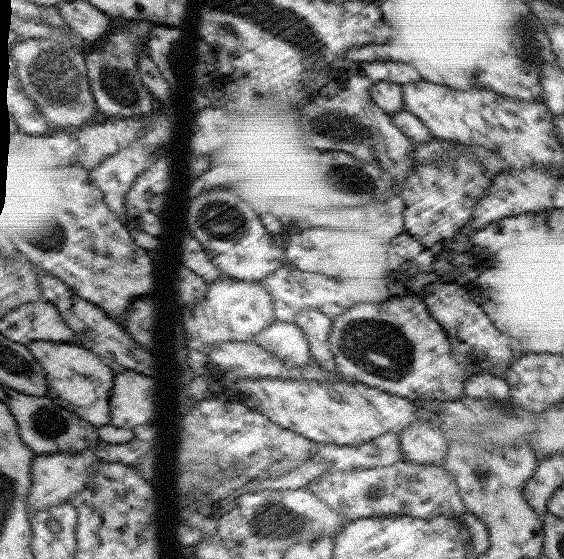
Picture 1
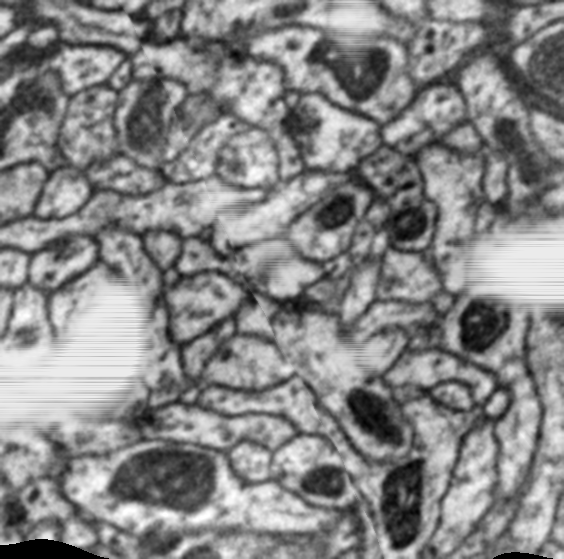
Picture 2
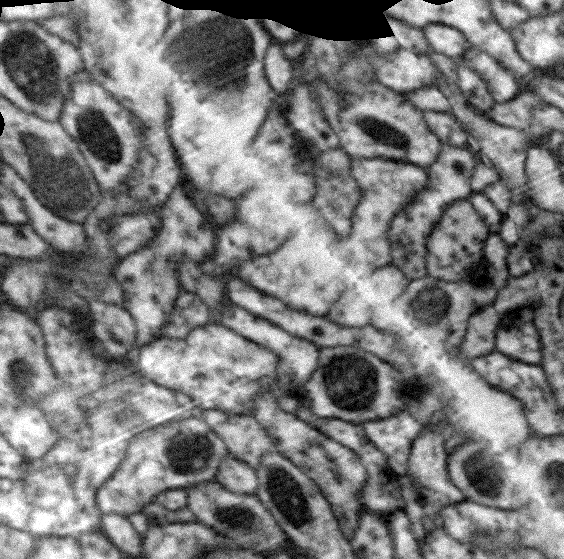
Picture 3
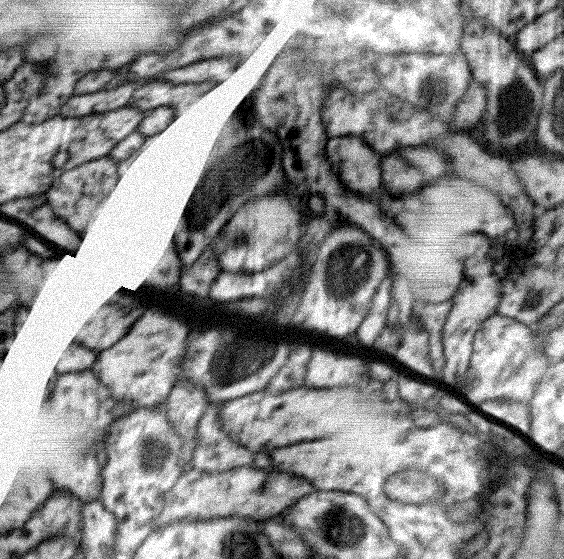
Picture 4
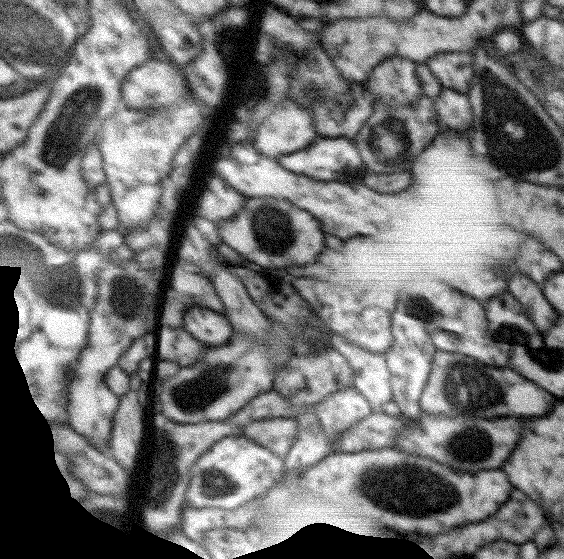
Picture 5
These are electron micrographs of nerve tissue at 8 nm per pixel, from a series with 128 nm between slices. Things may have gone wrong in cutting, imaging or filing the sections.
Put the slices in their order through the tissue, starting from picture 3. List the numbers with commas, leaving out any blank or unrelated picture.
3, 5, 2, 4, 1

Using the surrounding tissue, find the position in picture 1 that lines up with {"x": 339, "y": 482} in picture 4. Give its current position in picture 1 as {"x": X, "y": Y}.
{"x": 261, "y": 479}

